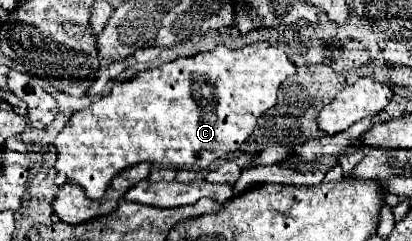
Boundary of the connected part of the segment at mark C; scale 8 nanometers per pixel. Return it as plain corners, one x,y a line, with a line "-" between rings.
255,42
255,44
243,46
243,48
227,48
227,46
219,44
219,46
215,46
215,48
209,50
209,52
201,52
201,54
191,56
191,58
177,58
177,60
173,60
173,62
169,62
169,64
161,64
161,66
149,70
149,72
145,74
145,78
135,78
135,80
131,80
131,82
119,82
117,86
113,86
113,90
111,90
107,96
99,98
99,100
93,102
89,108
81,110
81,112
75,112
75,114
67,120
67,124
65,124
65,128
59,132
59,136
55,138
55,150
57,150
55,168
57,168
59,172
63,172
71,182
79,184
79,186
85,190
85,194
87,194
89,198
95,198
95,200
105,194
105,190
107,190
107,186
109,186
109,182
111,182
111,178
113,178
115,174
119,174
121,170
125,170
125,168
129,168
129,166
133,166
133,164
137,164
137,162
169,164
169,166
175,166
175,168
179,168
179,170
183,170
183,168
185,168
185,170
199,170
199,168
205,170
205,168
211,164
211,160
215,160
215,158
219,158
219,156
227,156
227,154
239,150
239,146
253,134
253,130
255,130
255,126
257,126
257,118
263,116
269,108
273,108
273,106
277,104
277,90
279,90
279,86
283,84
283,80
285,80
287,76
293,76
293,74
295,74
295,64
287,58
287,54
285,54
281,48
273,48
269,42

